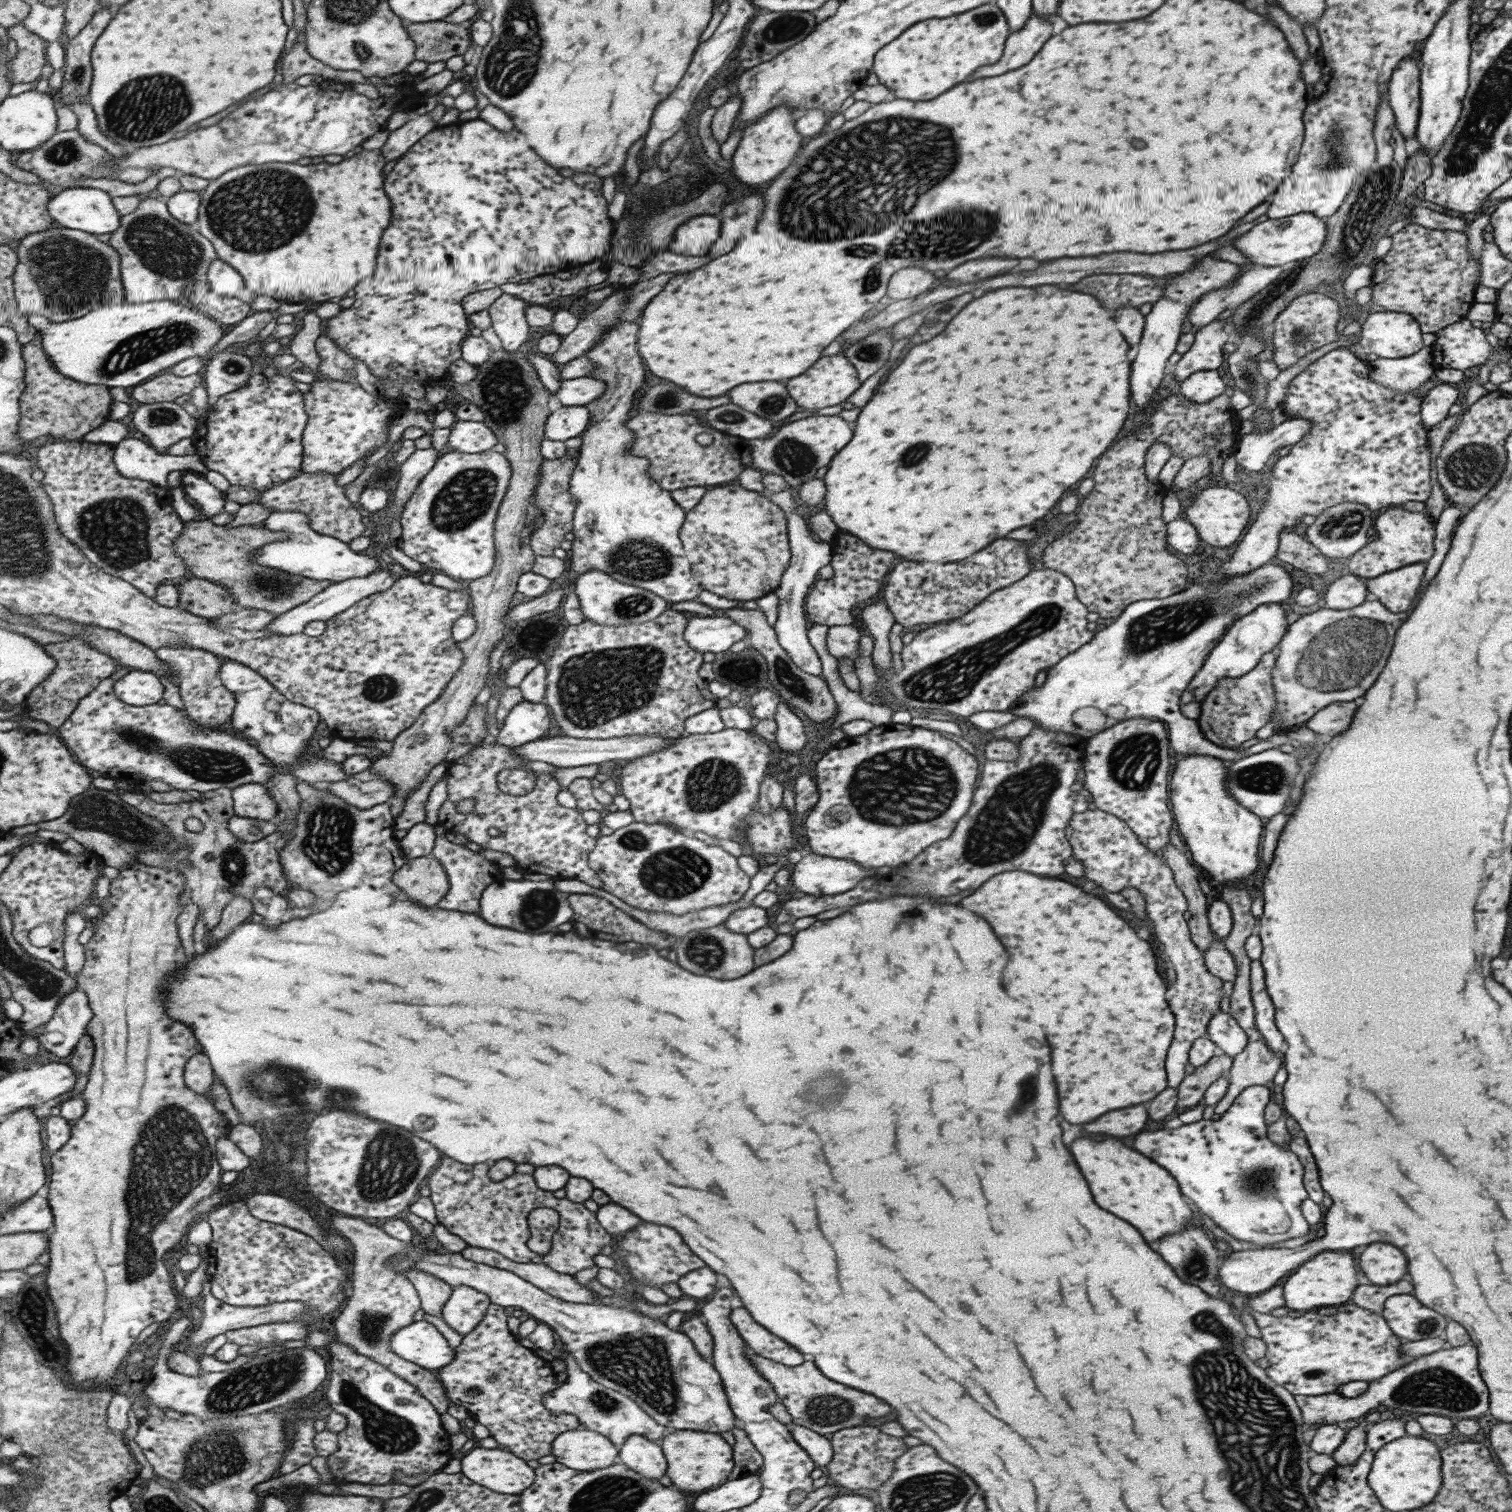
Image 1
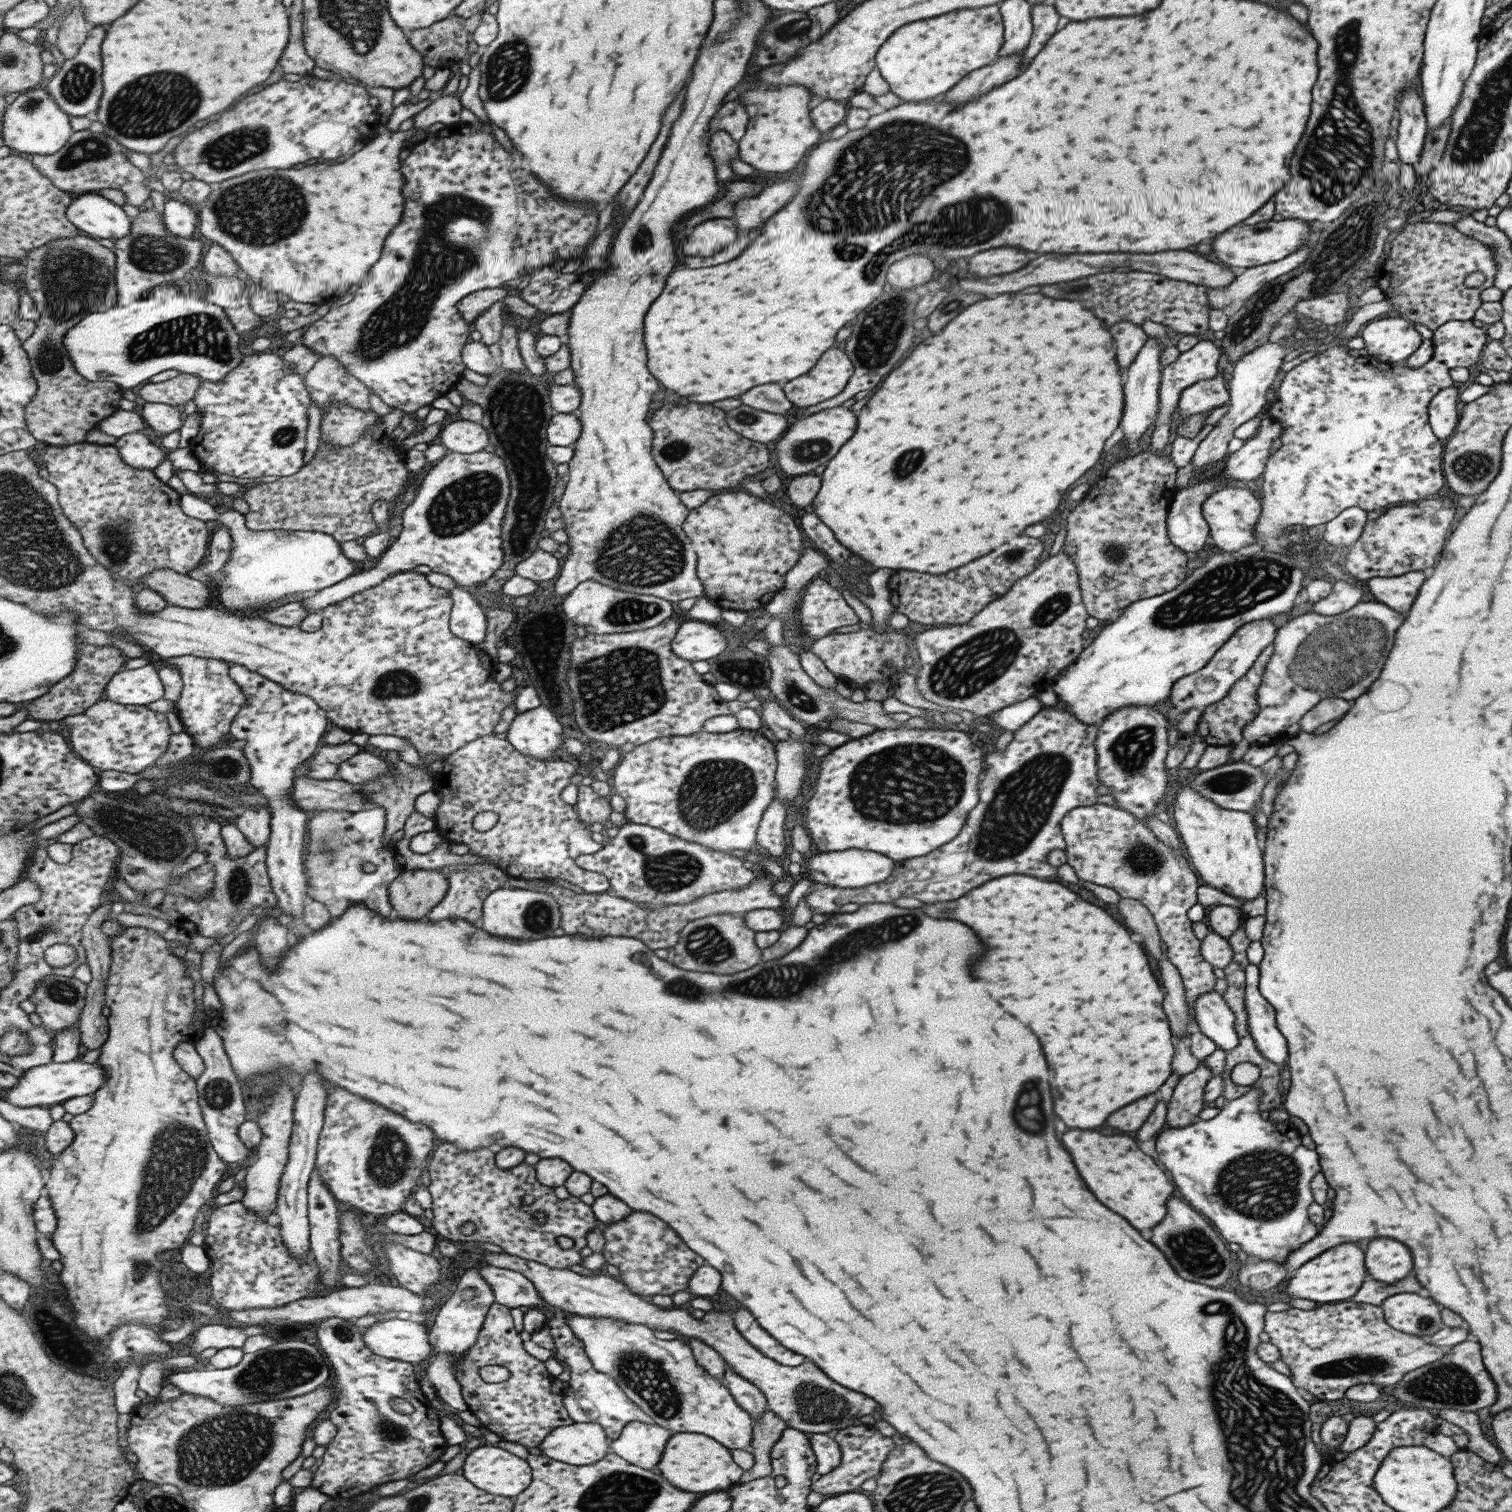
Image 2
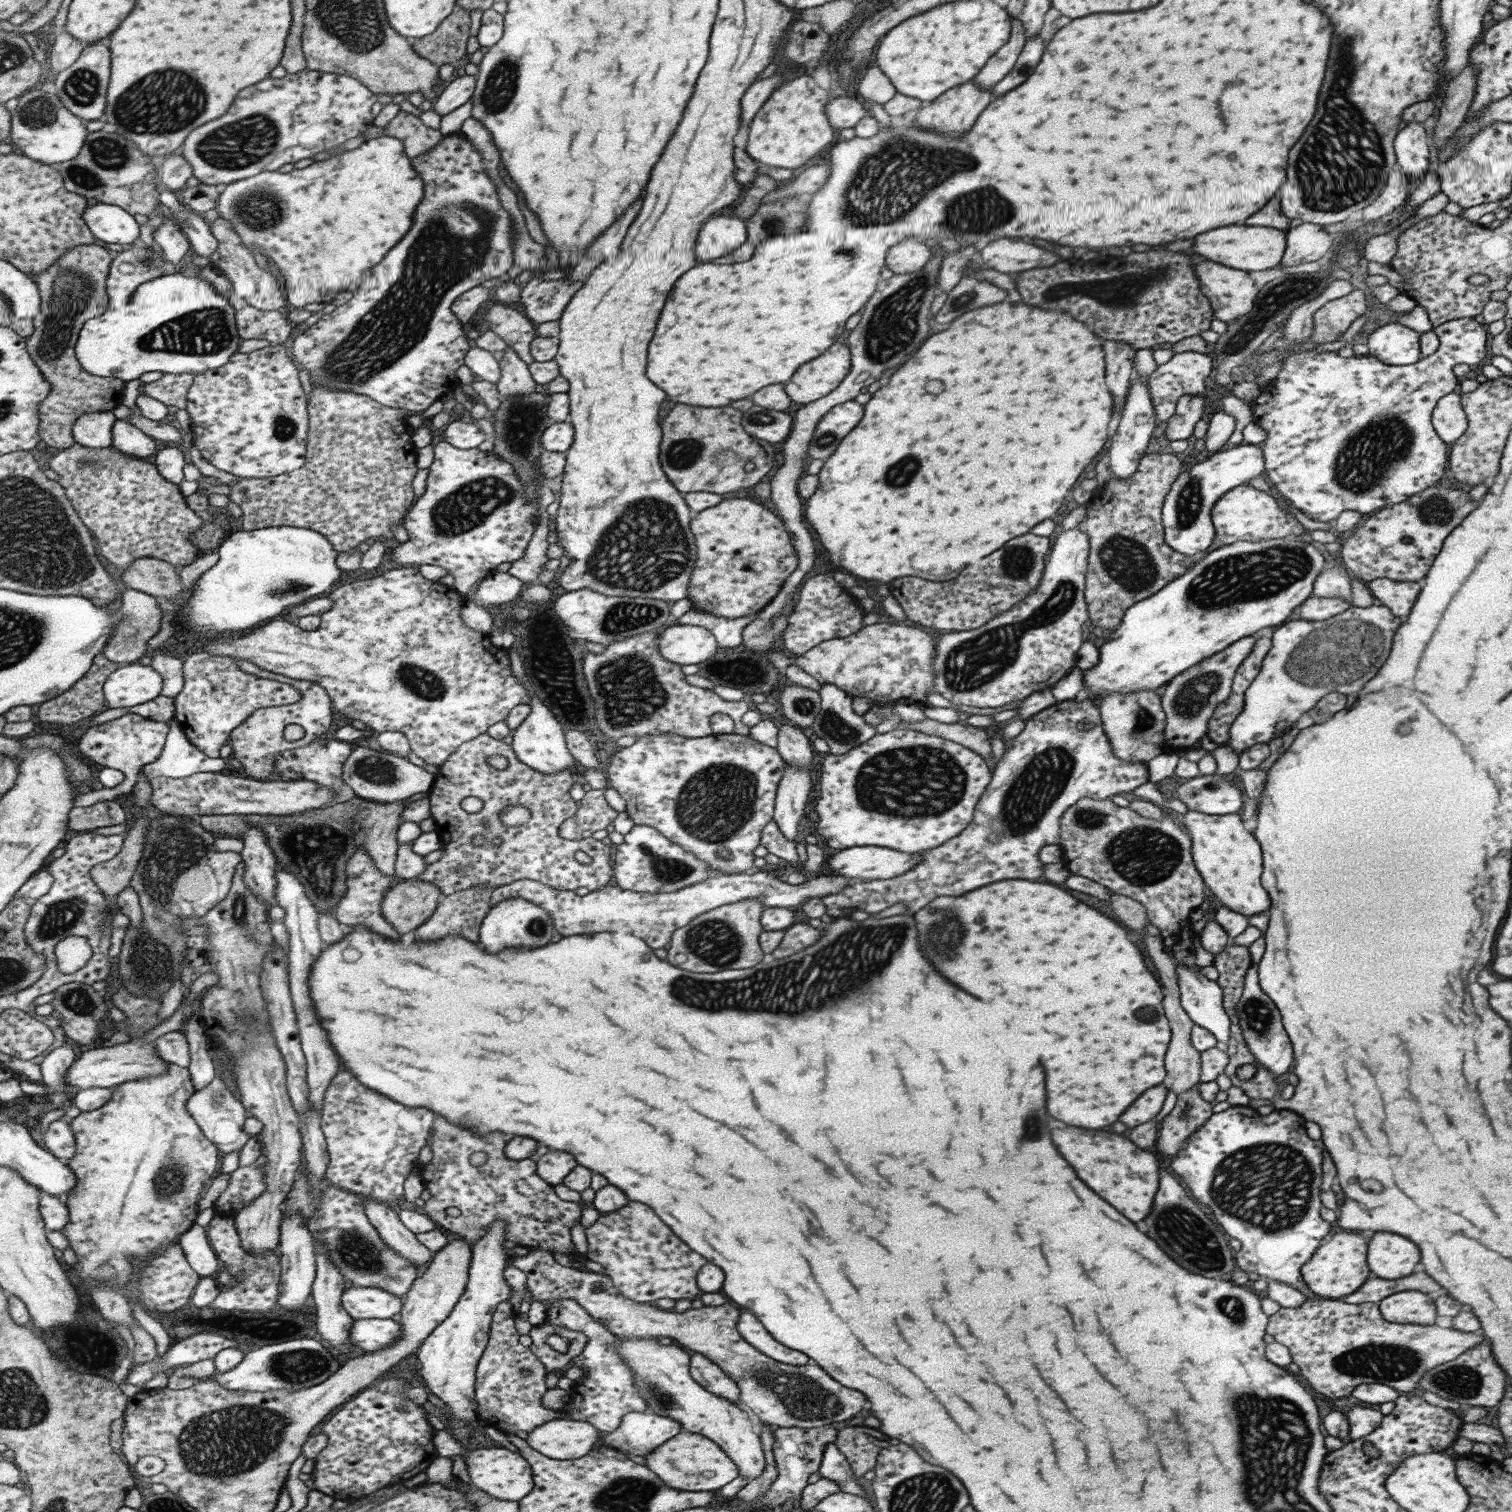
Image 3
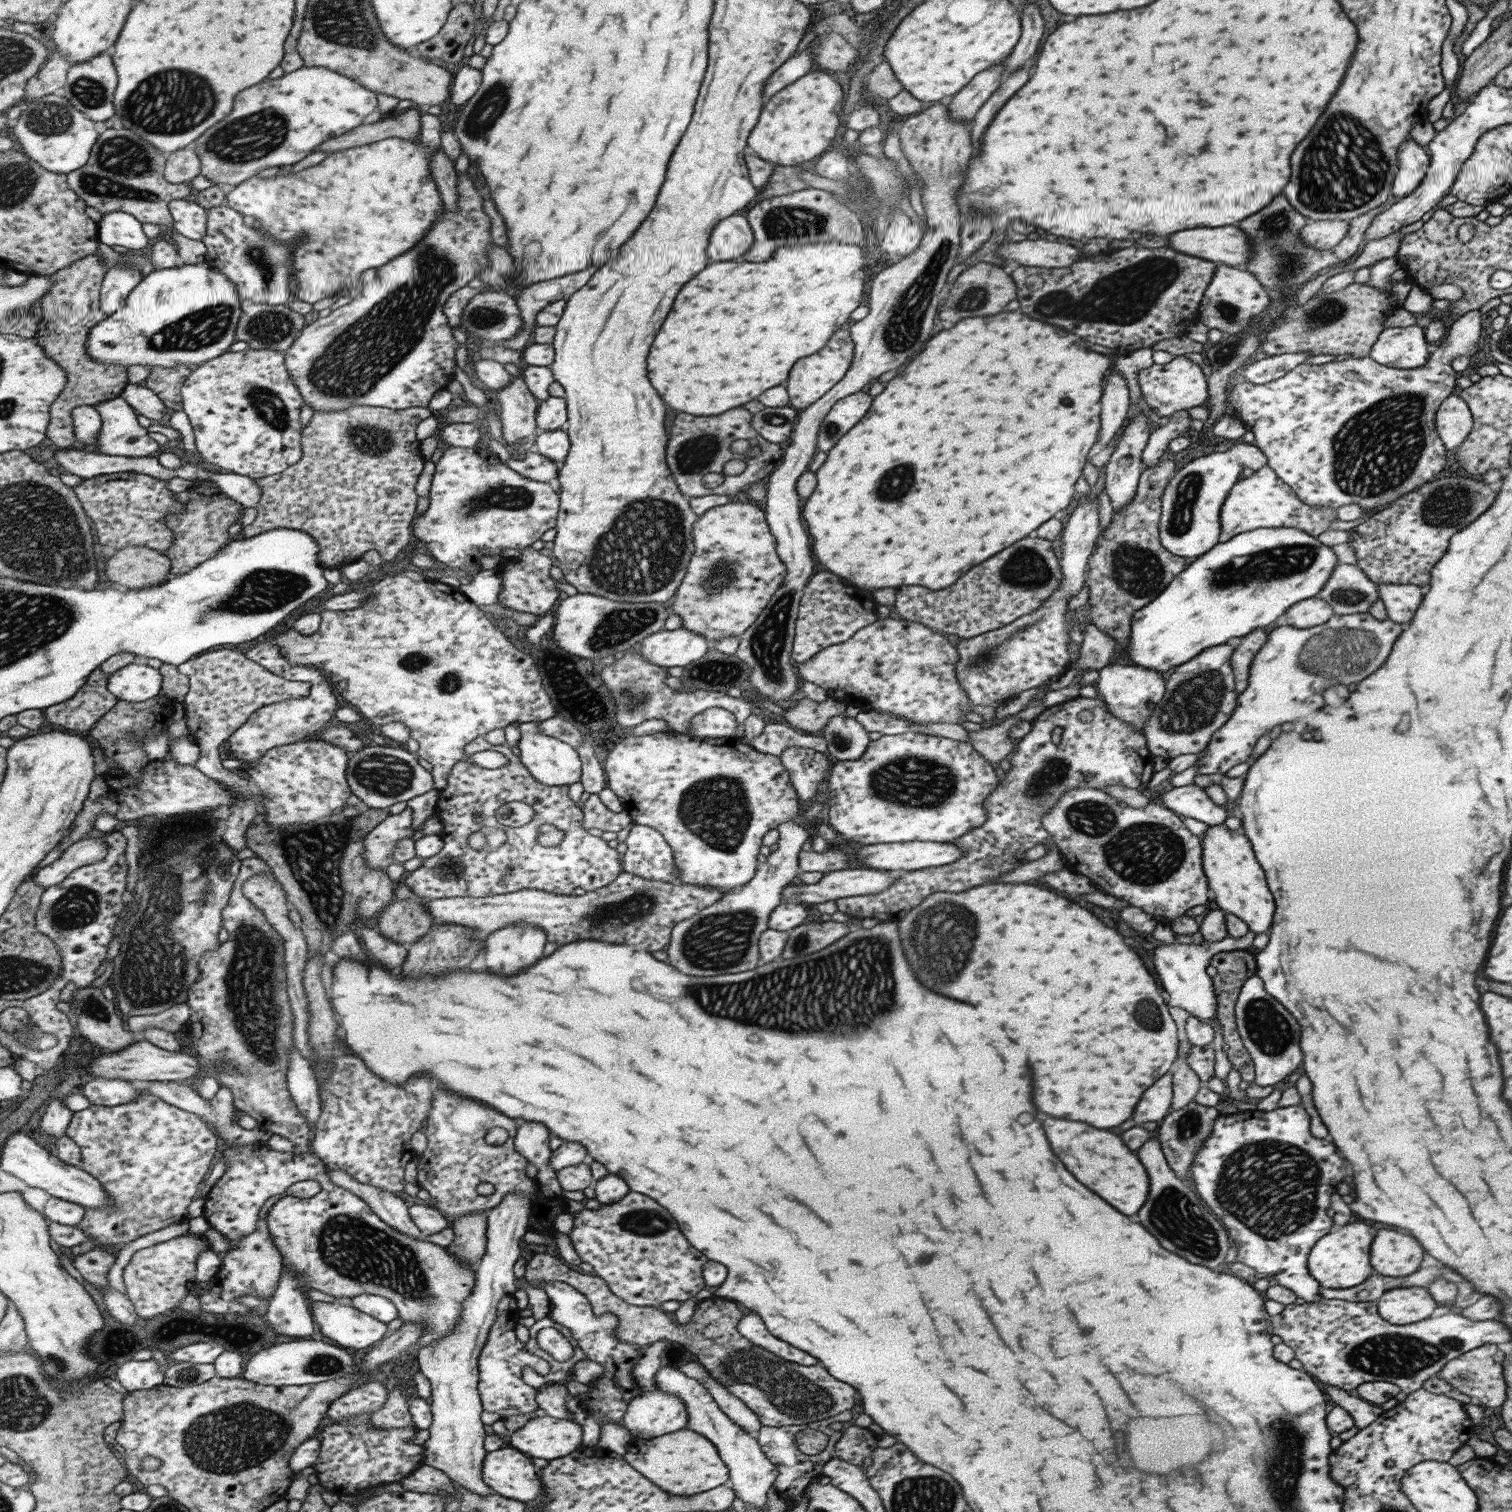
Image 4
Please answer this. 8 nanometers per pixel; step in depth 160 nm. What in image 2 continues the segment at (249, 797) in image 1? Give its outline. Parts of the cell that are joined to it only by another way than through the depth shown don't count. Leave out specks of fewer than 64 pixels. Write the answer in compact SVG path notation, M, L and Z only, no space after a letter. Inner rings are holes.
M263 805L243 808L235 822L255 847L268 846L272 833L273 811Z

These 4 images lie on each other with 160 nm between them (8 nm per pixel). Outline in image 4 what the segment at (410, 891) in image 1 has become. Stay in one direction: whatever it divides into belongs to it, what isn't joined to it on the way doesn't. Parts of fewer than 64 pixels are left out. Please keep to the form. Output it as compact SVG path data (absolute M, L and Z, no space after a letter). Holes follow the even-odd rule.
M412 894L408 899L394 899L382 910L376 927L401 945L411 946L424 937L435 923L426 898Z

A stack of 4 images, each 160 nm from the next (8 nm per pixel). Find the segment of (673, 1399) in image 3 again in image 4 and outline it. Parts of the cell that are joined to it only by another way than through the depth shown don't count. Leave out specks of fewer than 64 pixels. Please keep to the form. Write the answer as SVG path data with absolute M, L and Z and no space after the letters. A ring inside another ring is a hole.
M660 1366L653 1374L653 1382L657 1390L676 1396L684 1404L687 1413L685 1428L705 1437L716 1448L719 1458L728 1468L727 1485L735 1497L744 1504L751 1504L753 1508L763 1510L767 1502L767 1490L774 1484L777 1472L775 1465L759 1448L756 1437L737 1426L722 1410L719 1410L706 1388L683 1374L679 1368Z

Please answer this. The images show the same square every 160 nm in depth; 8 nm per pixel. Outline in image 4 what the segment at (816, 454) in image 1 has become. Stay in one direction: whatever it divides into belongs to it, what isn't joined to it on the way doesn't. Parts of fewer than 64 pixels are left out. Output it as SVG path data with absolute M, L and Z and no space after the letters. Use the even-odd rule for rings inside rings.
M854 392L834 402L818 427L817 451L827 452L867 412L871 396Z

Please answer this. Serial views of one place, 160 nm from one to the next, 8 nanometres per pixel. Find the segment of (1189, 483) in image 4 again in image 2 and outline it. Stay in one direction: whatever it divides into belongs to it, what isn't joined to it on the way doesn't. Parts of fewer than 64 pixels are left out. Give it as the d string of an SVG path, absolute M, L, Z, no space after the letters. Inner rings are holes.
M1269 417L1260 420L1258 431L1248 438L1235 452L1227 455L1225 467L1221 471L1221 481L1255 480L1265 468L1271 454L1272 442L1277 441L1282 433L1282 426ZM1219 477L1213 481L1204 479L1177 490L1168 506L1165 515L1166 536L1171 545L1183 553L1198 552L1209 540L1209 528L1202 518L1201 505L1213 492L1213 482L1219 482Z

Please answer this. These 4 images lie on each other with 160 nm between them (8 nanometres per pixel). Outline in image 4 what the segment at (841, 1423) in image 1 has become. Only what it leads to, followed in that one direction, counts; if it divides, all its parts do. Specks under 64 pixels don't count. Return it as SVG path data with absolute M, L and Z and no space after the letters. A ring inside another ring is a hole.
M535 1249L527 1258L524 1276L522 1280L526 1282L549 1282L550 1280L567 1283L574 1287L589 1301L592 1313L600 1315L609 1313L617 1319L614 1337L623 1342L633 1343L640 1347L646 1347L657 1340L669 1340L682 1344L688 1348L689 1352L696 1357L697 1362L701 1363L709 1376L712 1376L719 1384L725 1385L728 1391L741 1399L743 1404L757 1416L758 1421L763 1428L784 1427L789 1425L807 1426L809 1423L828 1419L845 1410L849 1410L855 1404L855 1390L835 1378L831 1378L821 1366L801 1366L794 1362L785 1361L770 1352L767 1352L760 1346L751 1344L746 1338L743 1338L736 1330L736 1322L745 1314L733 1301L727 1301L725 1298L712 1296L696 1302L691 1318L683 1324L676 1323L671 1318L671 1314L660 1311L657 1307L651 1306L633 1306L617 1298L605 1284L605 1281L594 1274L585 1272L579 1273L569 1270L565 1263L554 1252Z

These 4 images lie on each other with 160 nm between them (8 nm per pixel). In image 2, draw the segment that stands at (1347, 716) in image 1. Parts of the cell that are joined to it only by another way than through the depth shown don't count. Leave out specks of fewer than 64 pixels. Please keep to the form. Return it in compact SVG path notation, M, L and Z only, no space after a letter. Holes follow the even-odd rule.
M1326 697L1299 719L1298 728L1306 733L1313 732L1317 726L1321 726L1329 720L1339 720L1349 710L1349 706L1351 706L1351 702L1346 700Z

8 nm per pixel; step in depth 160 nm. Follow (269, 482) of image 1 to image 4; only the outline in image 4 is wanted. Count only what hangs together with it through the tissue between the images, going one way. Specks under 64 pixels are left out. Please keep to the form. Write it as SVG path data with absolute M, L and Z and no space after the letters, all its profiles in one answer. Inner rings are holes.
M230 350L192 371L182 388L185 411L193 424L196 443L205 461L223 471L255 479L286 472L304 457L301 406L305 399L286 365L286 351Z

